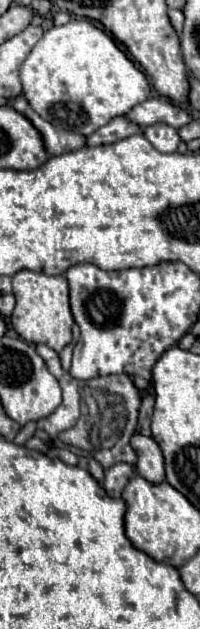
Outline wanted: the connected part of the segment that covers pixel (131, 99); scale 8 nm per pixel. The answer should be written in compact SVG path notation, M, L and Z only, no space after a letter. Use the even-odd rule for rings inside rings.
M72 18L64 26L52 26L50 30L46 30L40 42L32 48L30 56L24 60L20 68L20 80L24 98L34 112L46 118L52 126L82 136L90 136L112 118L128 114L138 102L144 102L150 96L150 84L146 76L134 66L132 60L128 60L128 56L104 30L100 30L86 18Z

